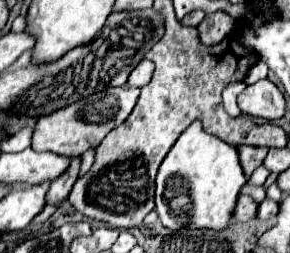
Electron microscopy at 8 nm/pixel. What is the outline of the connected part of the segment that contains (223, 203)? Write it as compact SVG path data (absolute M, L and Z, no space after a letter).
M195 121L181 133L177 143L163 159L157 173L155 211L161 223L173 233L179 229L213 229L223 231L231 225L239 189L247 183L239 163L237 149L201 129Z

